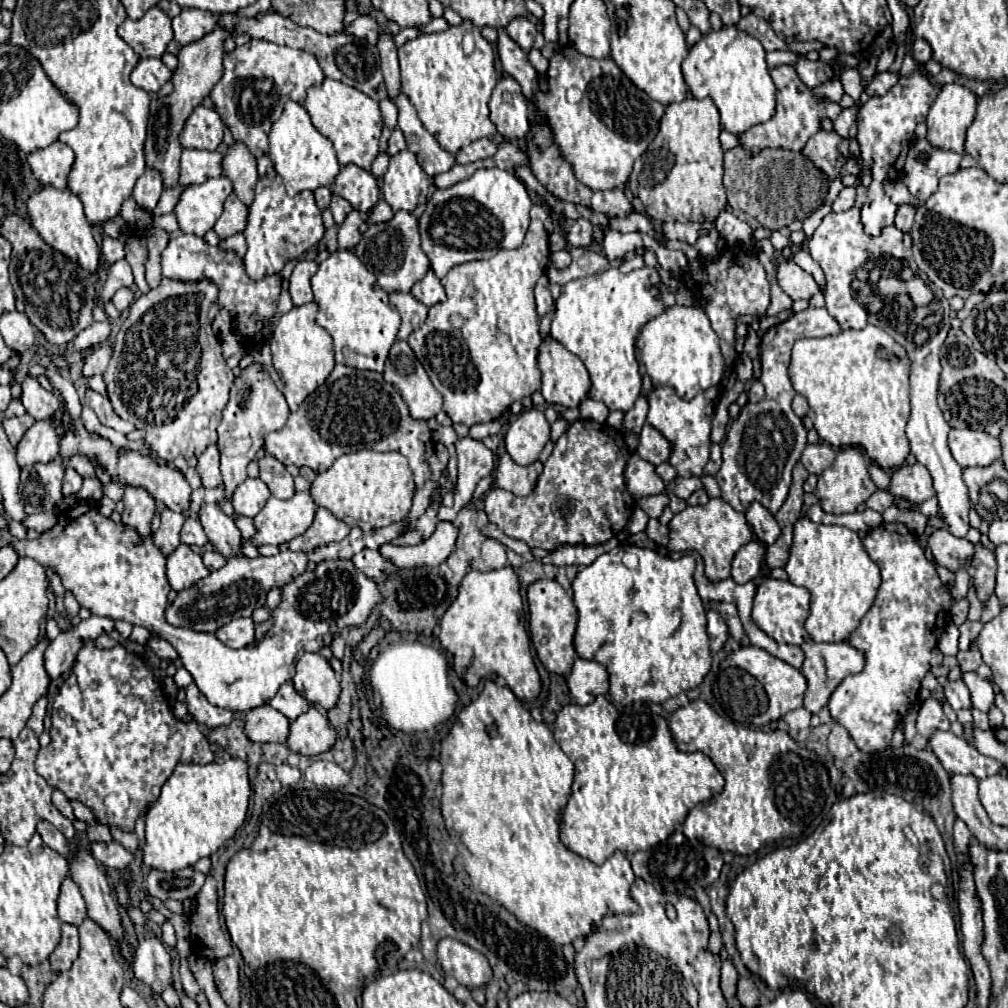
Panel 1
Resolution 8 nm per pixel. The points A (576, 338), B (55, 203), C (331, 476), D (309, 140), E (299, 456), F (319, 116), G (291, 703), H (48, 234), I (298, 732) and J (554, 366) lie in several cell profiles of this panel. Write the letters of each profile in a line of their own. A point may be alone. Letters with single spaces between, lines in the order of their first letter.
A
B H
C
D
E
F
G
I
J

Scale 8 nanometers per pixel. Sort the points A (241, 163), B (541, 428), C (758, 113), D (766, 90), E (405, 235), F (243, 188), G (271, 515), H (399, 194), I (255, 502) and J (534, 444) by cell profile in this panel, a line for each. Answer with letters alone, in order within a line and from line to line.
A F
B J
C D
E
G
H
I

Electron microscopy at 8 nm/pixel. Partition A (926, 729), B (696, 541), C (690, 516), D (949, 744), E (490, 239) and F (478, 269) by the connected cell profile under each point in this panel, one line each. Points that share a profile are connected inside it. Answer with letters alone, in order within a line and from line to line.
A
B C
D
E
F

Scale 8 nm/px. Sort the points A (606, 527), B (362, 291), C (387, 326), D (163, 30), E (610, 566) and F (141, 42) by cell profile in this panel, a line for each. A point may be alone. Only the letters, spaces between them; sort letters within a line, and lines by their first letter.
A
B C
D F
E

